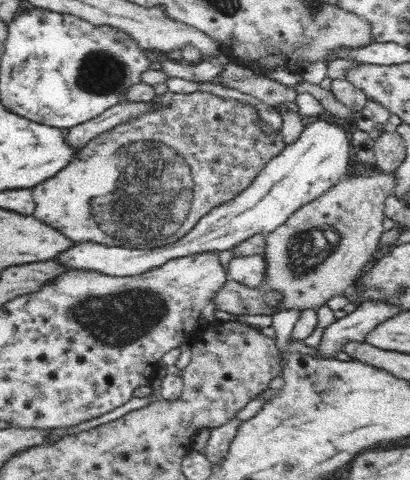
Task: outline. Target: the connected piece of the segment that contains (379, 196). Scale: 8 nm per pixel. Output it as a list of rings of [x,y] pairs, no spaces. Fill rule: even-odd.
[[[374,173],[372,176],[367,177],[350,177],[342,178],[338,184],[335,184],[332,188],[329,188],[324,194],[320,195],[316,200],[311,203],[305,204],[303,208],[300,208],[293,216],[288,218],[288,221],[281,224],[276,230],[269,232],[265,235],[265,250],[264,259],[266,259],[266,266],[264,266],[264,282],[262,282],[262,288],[268,291],[276,291],[276,295],[280,295],[280,300],[274,304],[274,312],[287,311],[287,310],[303,310],[316,309],[321,306],[327,305],[327,302],[335,296],[344,295],[348,293],[351,288],[359,280],[361,274],[366,271],[369,266],[378,258],[380,250],[379,244],[381,236],[383,235],[384,227],[382,226],[385,217],[385,200],[387,196],[393,194],[394,190],[394,173]]]

